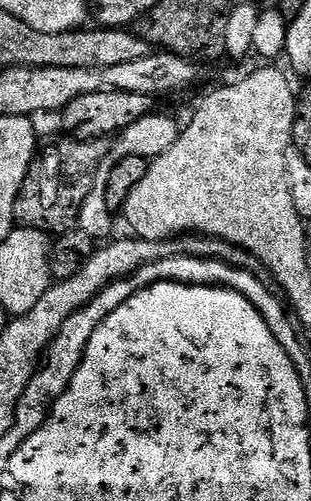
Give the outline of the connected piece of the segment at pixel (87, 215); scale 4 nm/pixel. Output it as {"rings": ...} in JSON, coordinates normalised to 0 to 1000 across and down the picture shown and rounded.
{"rings":[[[486,226],[450,234],[450,242],[412,250],[395,261],[379,263],[363,283],[344,291],[341,309],[309,337],[296,377],[251,427],[248,459],[283,465],[283,473],[296,473],[305,481],[341,481],[357,475],[360,423],[347,417],[347,353],[360,345],[360,337],[373,337],[373,329],[386,329],[386,321],[399,321],[399,313],[463,313],[476,321],[511,317],[518,309],[540,305],[540,297],[553,297],[553,289],[566,289],[579,267],[579,246],[569,246],[547,230],[508,228]]]}

